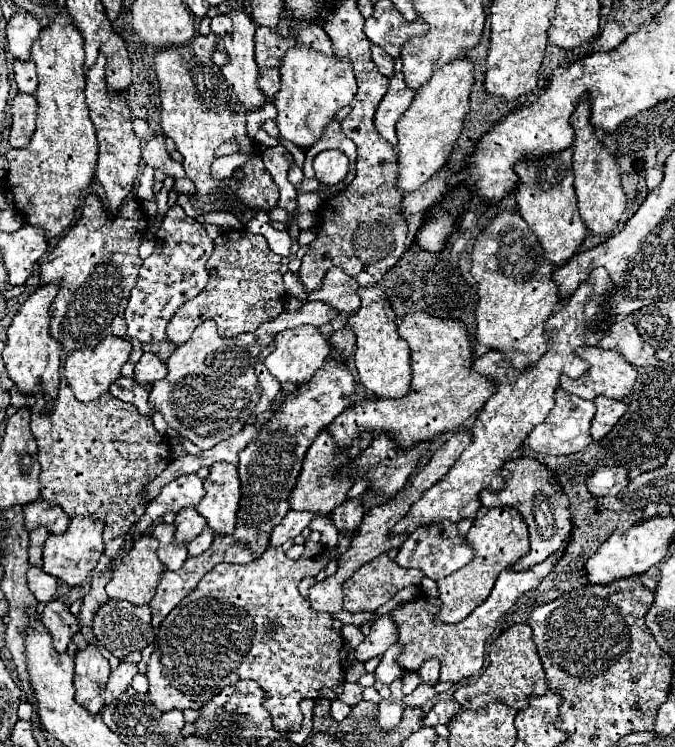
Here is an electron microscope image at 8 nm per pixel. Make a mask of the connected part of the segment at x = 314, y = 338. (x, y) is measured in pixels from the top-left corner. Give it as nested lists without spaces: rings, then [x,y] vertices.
[[[302,325],[302,327],[296,327],[296,329],[282,331],[282,333],[276,335],[274,341],[276,341],[276,347],[264,359],[264,365],[272,373],[272,377],[276,377],[280,383],[302,385],[302,383],[310,381],[314,377],[314,373],[318,371],[318,367],[322,367],[326,363],[326,357],[330,353],[328,341],[312,325]]]

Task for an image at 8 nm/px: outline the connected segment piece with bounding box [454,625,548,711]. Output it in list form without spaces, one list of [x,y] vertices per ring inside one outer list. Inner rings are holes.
[[[512,625],[508,631],[498,635],[488,653],[488,667],[484,669],[478,679],[472,683],[466,683],[464,687],[458,687],[454,693],[454,699],[470,711],[482,711],[494,701],[504,701],[506,705],[522,711],[526,709],[530,697],[540,697],[548,691],[544,681],[544,667],[540,663],[536,645],[532,641],[532,629],[530,625]]]

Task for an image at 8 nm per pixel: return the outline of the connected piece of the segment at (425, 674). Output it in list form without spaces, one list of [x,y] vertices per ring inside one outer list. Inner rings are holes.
[[[428,659],[428,661],[420,667],[418,675],[422,677],[422,683],[434,685],[434,683],[438,681],[438,671],[440,671],[440,663],[438,663],[436,659]]]

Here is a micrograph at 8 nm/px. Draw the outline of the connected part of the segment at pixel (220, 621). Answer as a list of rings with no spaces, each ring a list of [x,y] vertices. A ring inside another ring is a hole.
[[[278,547],[278,549],[266,549],[266,553],[262,553],[262,557],[258,557],[258,561],[252,561],[248,565],[232,565],[232,563],[218,563],[212,571],[208,571],[198,587],[188,595],[184,597],[174,609],[172,613],[166,615],[166,619],[162,621],[162,625],[158,627],[158,633],[156,633],[156,641],[154,641],[154,651],[152,651],[152,657],[148,661],[148,671],[146,671],[146,677],[150,679],[150,687],[148,687],[148,695],[152,699],[152,703],[160,709],[160,711],[170,711],[170,709],[200,709],[202,705],[206,705],[214,695],[218,695],[224,687],[240,681],[240,679],[254,679],[258,685],[262,685],[264,689],[265,698],[263,706],[270,711],[270,717],[272,717],[272,725],[276,731],[298,731],[300,729],[303,715],[300,713],[300,707],[298,703],[304,699],[304,697],[312,697],[316,699],[318,697],[318,691],[324,689],[324,687],[336,687],[336,685],[342,685],[344,683],[344,669],[340,665],[340,659],[338,659],[338,651],[340,647],[344,645],[342,637],[332,629],[332,615],[328,613],[314,613],[310,609],[310,603],[298,593],[298,585],[304,577],[314,577],[318,575],[320,569],[326,567],[330,559],[330,553],[324,551],[324,555],[318,555],[318,559],[288,559],[286,553]]]

